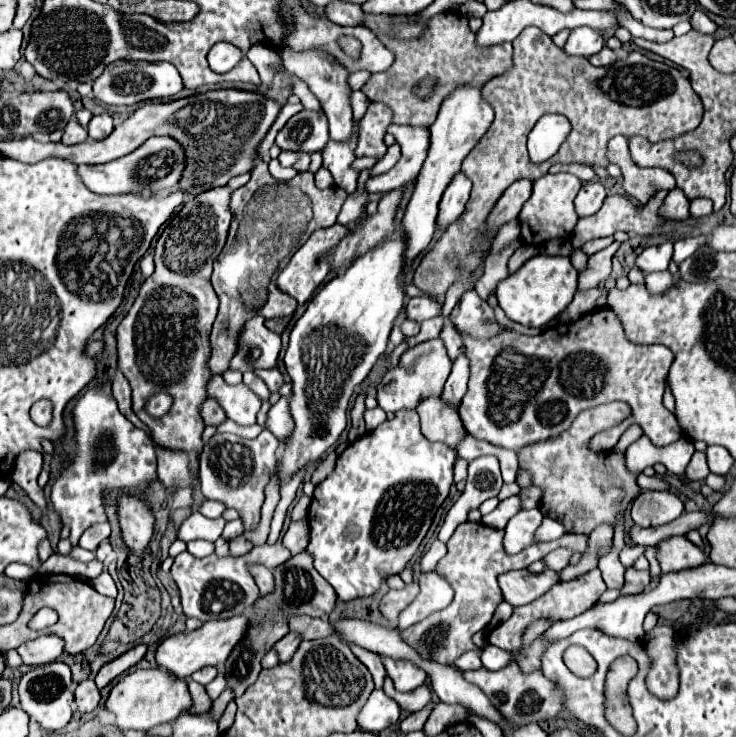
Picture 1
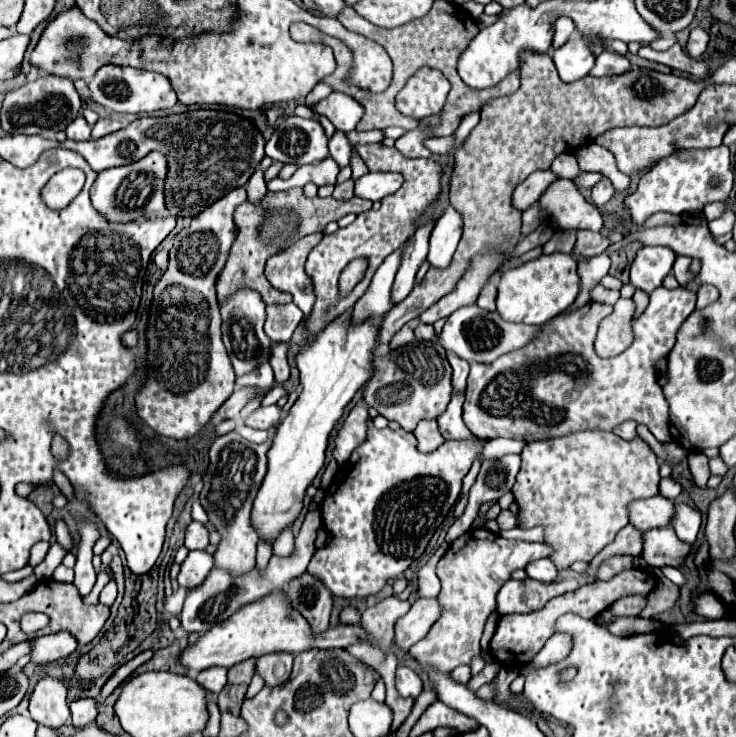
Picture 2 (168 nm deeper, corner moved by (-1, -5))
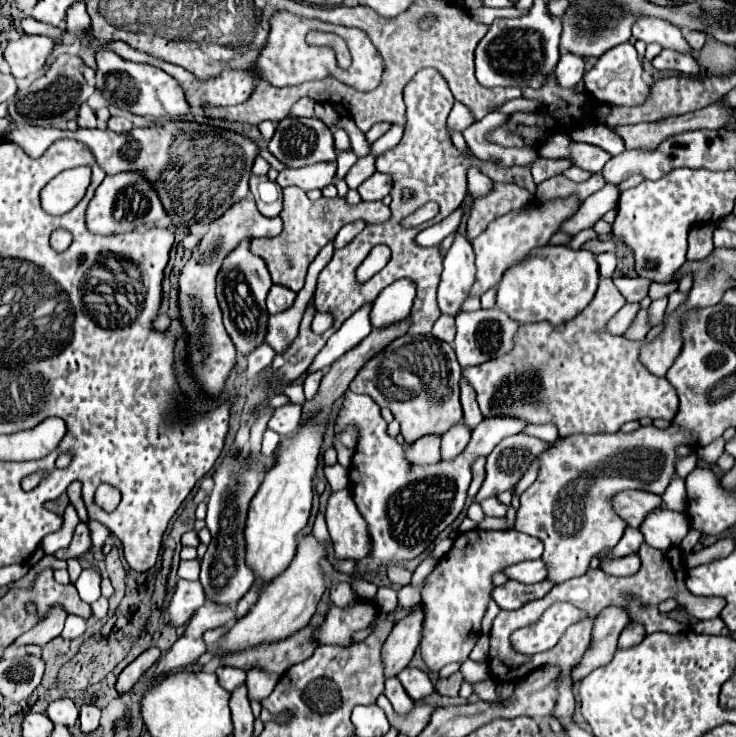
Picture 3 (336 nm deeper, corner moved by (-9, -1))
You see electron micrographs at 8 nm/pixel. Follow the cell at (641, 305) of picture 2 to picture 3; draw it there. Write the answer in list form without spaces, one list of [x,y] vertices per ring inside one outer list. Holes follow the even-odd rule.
[[[641,309],[633,321],[633,325],[629,327],[629,333],[625,333],[627,339],[641,339],[645,337],[645,333],[651,329],[649,325],[649,309]]]

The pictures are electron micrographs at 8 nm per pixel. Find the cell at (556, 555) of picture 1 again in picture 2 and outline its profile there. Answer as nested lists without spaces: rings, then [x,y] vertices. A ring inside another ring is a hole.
[[[537,559],[525,567],[525,573],[529,579],[549,583],[557,579],[557,567],[549,559]]]

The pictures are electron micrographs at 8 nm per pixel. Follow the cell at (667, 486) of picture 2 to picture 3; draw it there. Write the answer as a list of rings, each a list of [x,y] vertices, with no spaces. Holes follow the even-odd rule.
[[[691,453],[691,455],[683,457],[683,459],[679,459],[679,463],[675,465],[675,473],[677,473],[679,479],[685,479],[695,467],[697,467],[697,455]]]

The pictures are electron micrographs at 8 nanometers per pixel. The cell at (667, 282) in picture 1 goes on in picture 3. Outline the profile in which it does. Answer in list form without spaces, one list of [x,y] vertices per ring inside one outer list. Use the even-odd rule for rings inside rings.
[[[601,279],[593,301],[577,317],[557,327],[549,323],[521,325],[517,345],[511,353],[475,367],[467,367],[463,369],[463,377],[477,391],[477,403],[485,419],[499,415],[499,417],[515,417],[535,425],[551,423],[557,427],[559,437],[569,437],[573,433],[615,433],[621,429],[623,423],[643,419],[643,417],[673,421],[679,409],[677,393],[667,379],[647,371],[647,367],[639,361],[639,351],[643,345],[655,341],[663,333],[665,319],[685,299],[687,299],[687,293],[683,291],[671,293],[663,321],[655,325],[643,341],[629,341],[623,337],[615,337],[607,331],[607,321],[623,307],[623,295],[617,291],[611,279]]]

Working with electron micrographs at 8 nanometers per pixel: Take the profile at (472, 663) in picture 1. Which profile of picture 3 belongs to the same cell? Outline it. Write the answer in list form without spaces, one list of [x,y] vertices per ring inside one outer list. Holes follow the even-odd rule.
[[[457,671],[457,673],[453,673],[453,675],[451,675],[451,677],[447,677],[447,679],[439,679],[439,681],[437,681],[437,685],[435,685],[435,689],[437,689],[437,693],[441,693],[441,695],[457,697],[463,681],[465,681],[465,679],[463,679],[461,671]]]

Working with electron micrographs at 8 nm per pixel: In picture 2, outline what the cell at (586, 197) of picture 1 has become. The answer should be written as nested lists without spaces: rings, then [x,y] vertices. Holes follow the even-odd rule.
[[[603,177],[603,179],[593,187],[593,203],[599,205],[599,207],[603,207],[613,195],[615,195],[613,183],[611,183],[607,177]]]

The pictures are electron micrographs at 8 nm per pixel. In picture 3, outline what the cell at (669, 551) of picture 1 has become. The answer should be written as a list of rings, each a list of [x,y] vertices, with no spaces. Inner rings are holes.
[[[659,509],[657,513],[651,513],[639,529],[647,545],[663,551],[663,549],[677,547],[683,541],[683,537],[689,531],[689,521],[683,513]]]

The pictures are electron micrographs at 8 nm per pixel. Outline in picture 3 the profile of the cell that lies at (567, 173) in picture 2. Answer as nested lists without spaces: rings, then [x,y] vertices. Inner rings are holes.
[[[557,133],[557,137],[553,137],[553,141],[549,141],[549,145],[545,145],[545,149],[539,149],[539,155],[547,157],[547,159],[571,159],[569,143],[571,143],[569,135]]]

